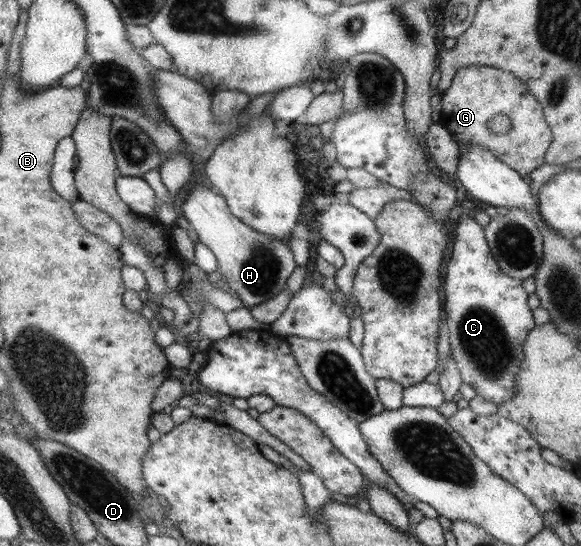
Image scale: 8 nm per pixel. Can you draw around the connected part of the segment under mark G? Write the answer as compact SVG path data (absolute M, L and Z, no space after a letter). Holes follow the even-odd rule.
M467 66L458 69L441 96L441 115L438 123L443 125L457 145L477 145L477 147L485 147L487 151L491 151L491 155L495 155L495 159L499 159L501 163L508 165L519 175L527 175L529 171L533 171L535 167L539 167L545 163L544 157L547 148L551 143L551 130L545 123L543 112L539 102L527 91L527 87L519 81L511 72L500 70L496 67L489 66ZM493 115L505 115L511 126L507 131L497 135L487 128L487 121Z

